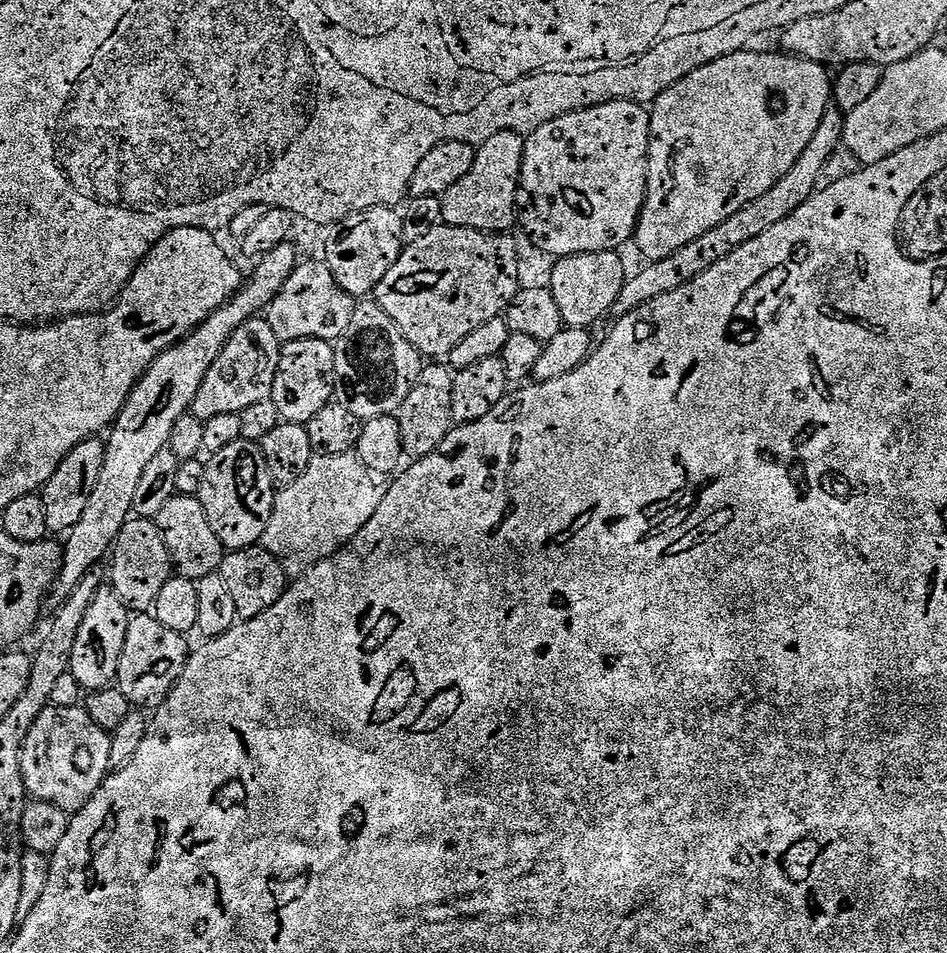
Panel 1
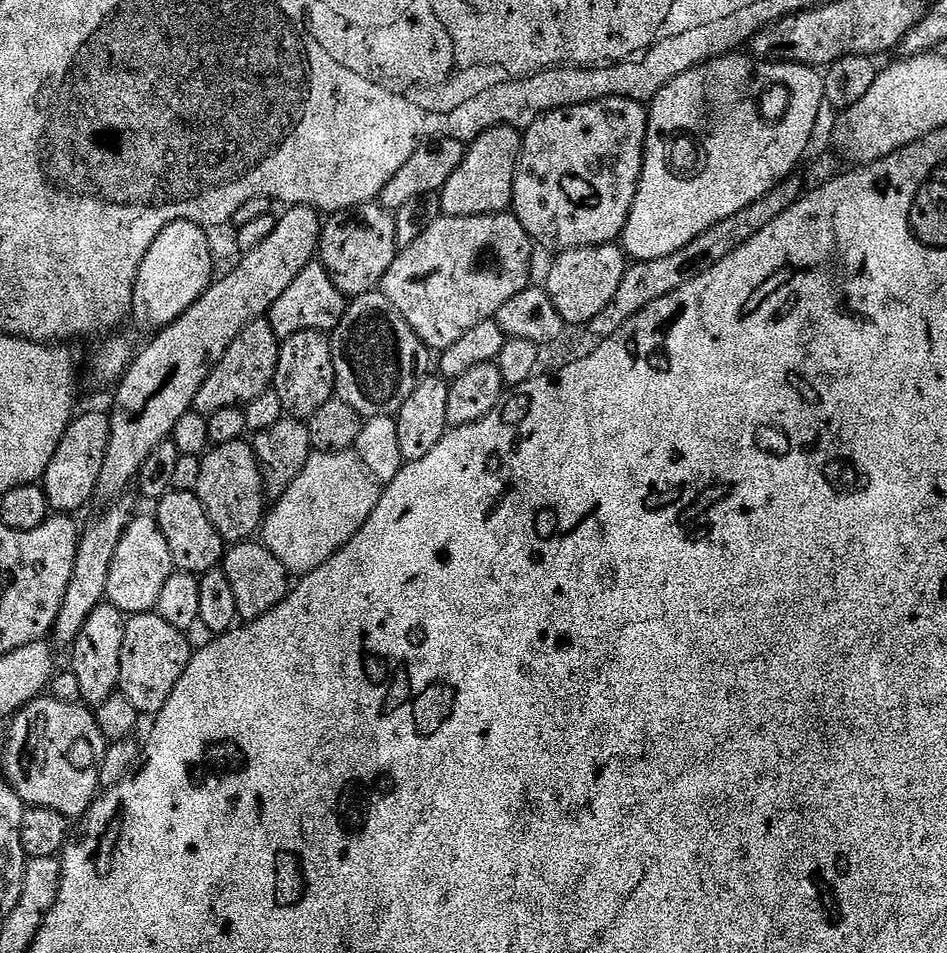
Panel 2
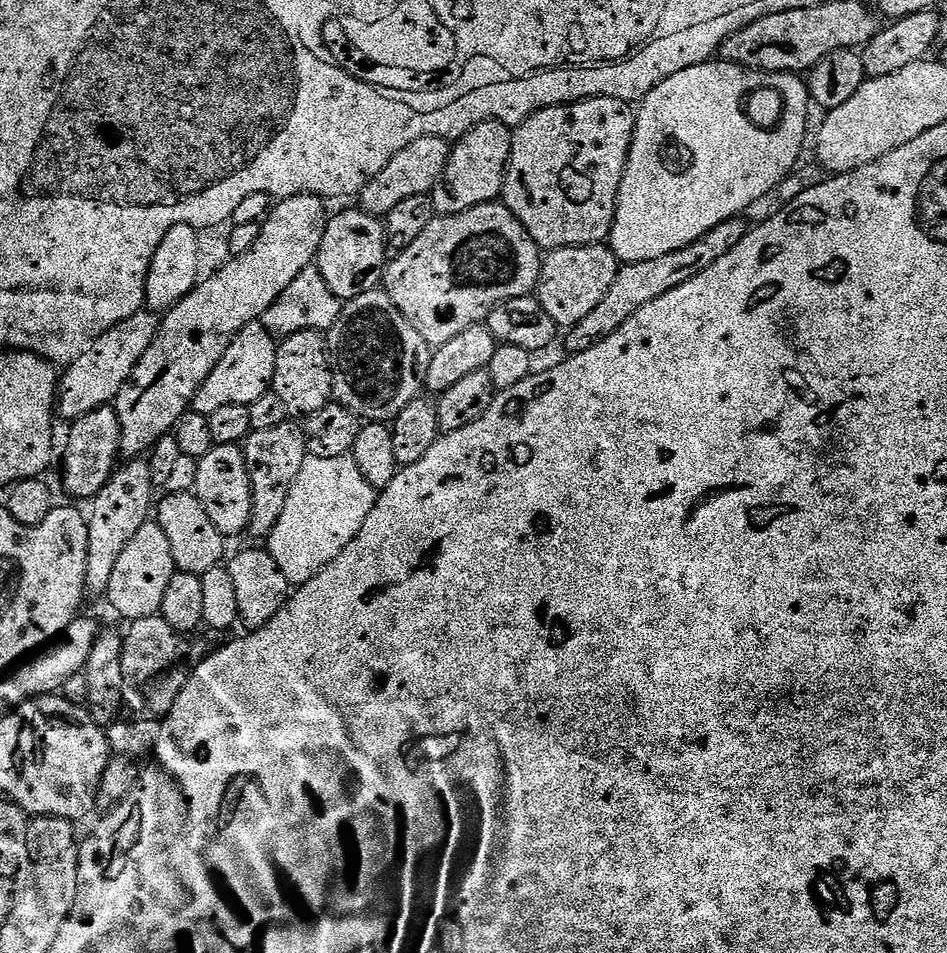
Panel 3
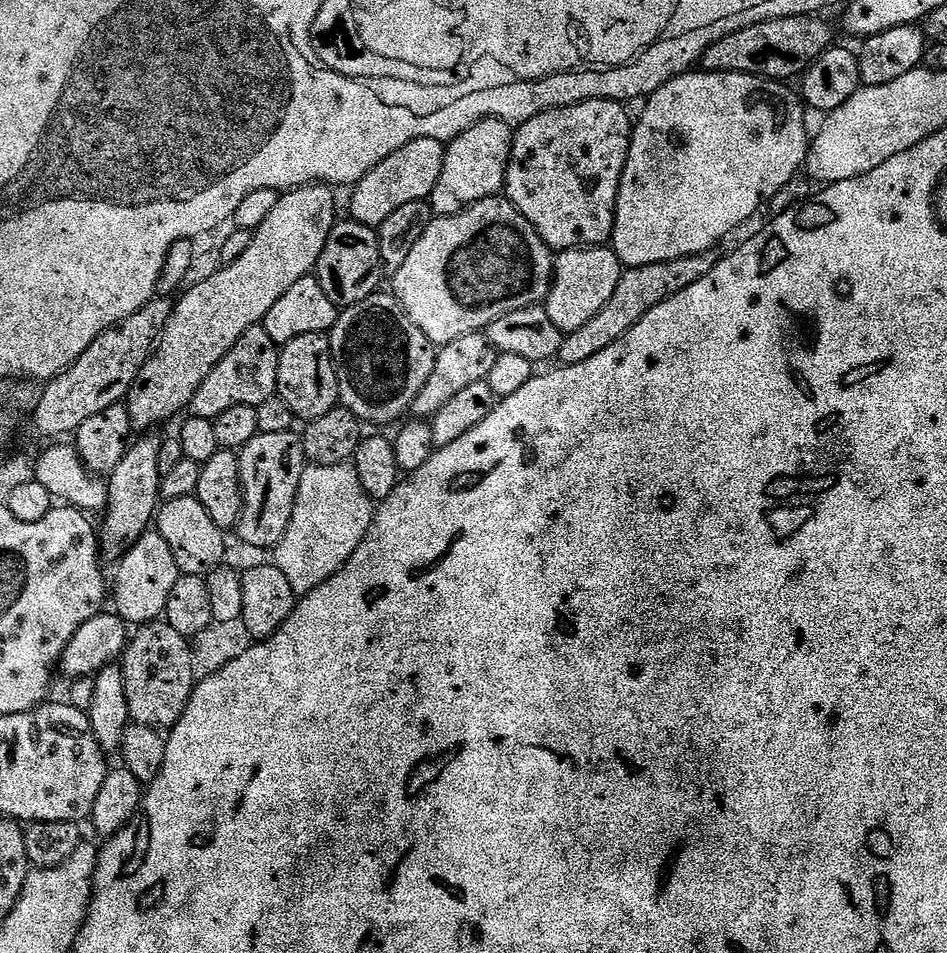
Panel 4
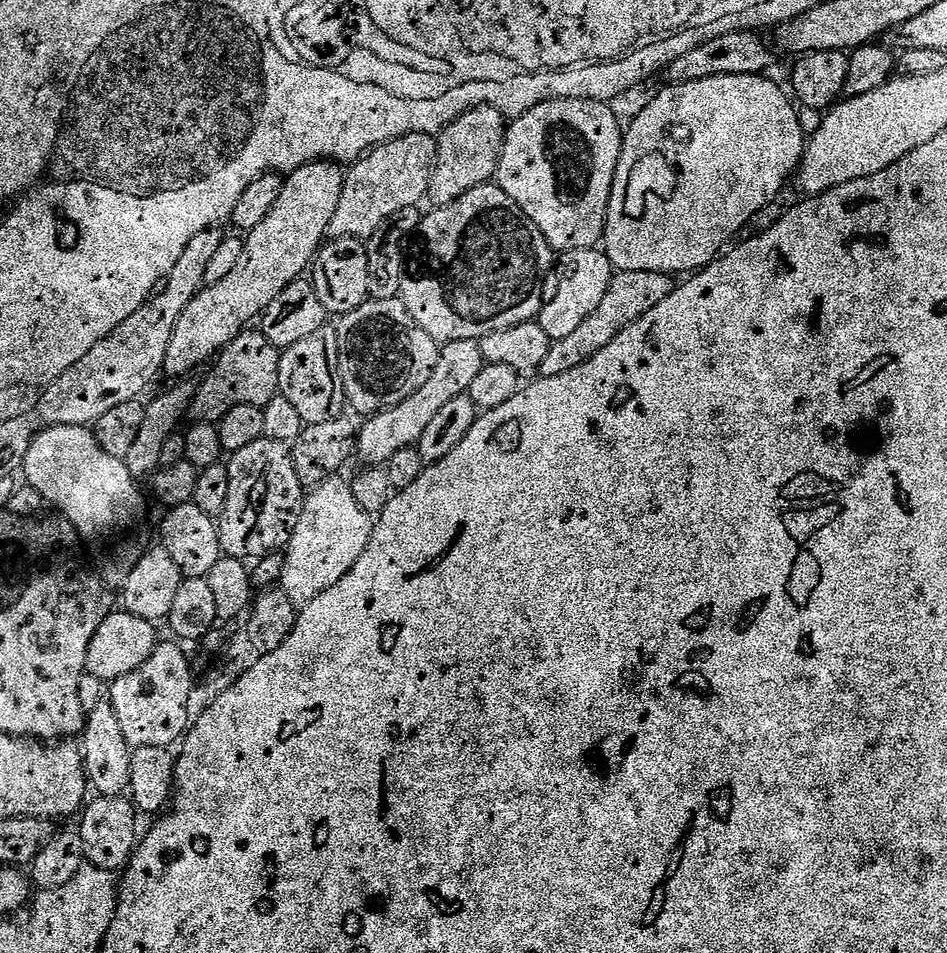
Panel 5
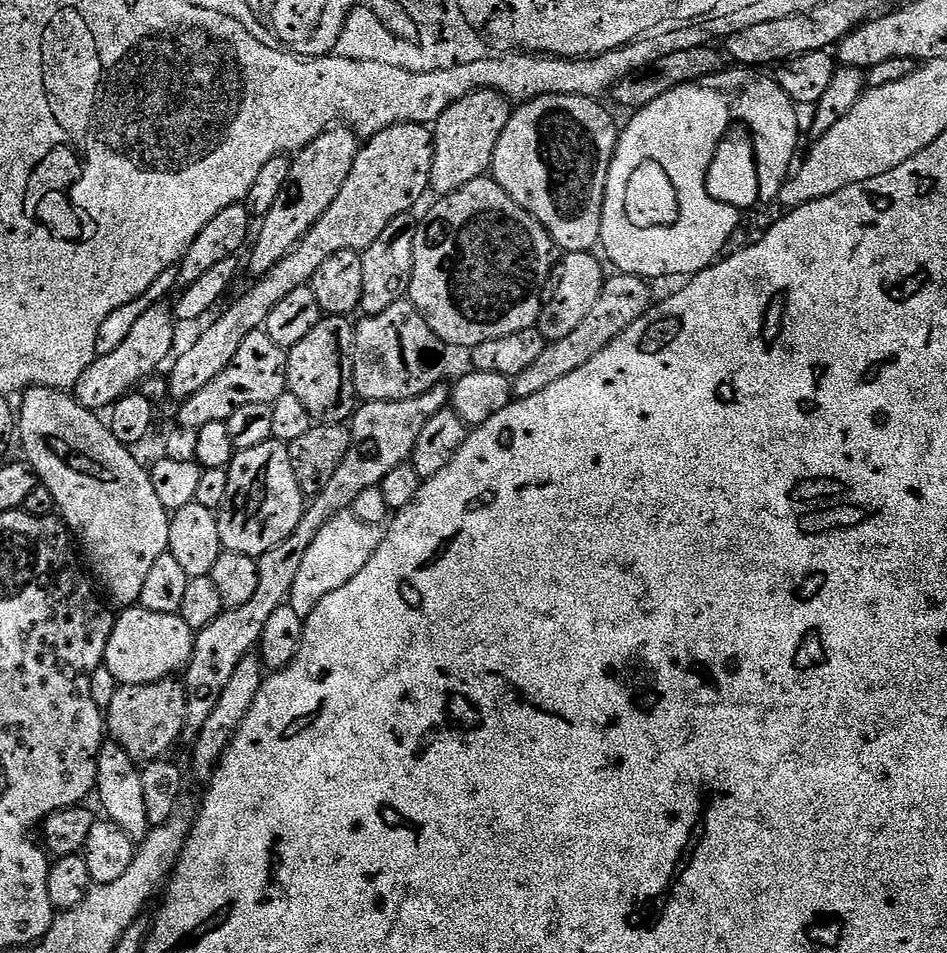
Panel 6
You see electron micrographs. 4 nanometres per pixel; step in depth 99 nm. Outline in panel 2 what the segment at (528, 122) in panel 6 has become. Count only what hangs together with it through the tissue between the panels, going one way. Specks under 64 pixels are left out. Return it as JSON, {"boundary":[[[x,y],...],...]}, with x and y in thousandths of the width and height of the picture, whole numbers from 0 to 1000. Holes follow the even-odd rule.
{"boundary":[[[643,101],[603,113],[576,118],[552,140],[552,155],[545,175],[540,221],[545,232],[567,257],[587,260],[588,265],[654,253],[674,199],[680,173],[680,150],[684,135],[684,113],[675,105]]]}

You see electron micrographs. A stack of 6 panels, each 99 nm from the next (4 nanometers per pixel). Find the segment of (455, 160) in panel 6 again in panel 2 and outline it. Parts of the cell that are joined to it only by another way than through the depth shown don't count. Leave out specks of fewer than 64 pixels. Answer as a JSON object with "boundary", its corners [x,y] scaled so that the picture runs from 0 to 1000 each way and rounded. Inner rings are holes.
{"boundary":[[[536,131],[520,133],[504,143],[490,163],[488,174],[472,189],[464,205],[466,221],[477,228],[527,226],[539,217],[545,175],[552,155],[550,137]]]}

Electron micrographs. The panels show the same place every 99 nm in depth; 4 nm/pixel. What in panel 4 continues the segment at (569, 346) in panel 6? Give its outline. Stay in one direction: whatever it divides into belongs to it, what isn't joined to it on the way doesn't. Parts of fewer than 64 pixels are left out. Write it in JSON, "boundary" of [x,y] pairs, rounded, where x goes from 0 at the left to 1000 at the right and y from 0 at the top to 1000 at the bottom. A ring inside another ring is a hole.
{"boundary":[[[750,263],[736,269],[716,271],[707,275],[695,275],[686,279],[662,282],[656,289],[648,308],[640,317],[636,326],[623,338],[619,338],[619,342],[599,349],[595,354],[589,368],[590,381],[592,383],[609,382],[627,376],[629,369],[636,368],[637,365],[643,365],[647,359],[662,350],[687,323],[695,321],[701,315],[705,315],[712,308],[724,304],[724,300],[733,300],[733,296],[737,296],[746,288],[750,288],[750,283],[756,278],[757,272],[757,265]]]}

